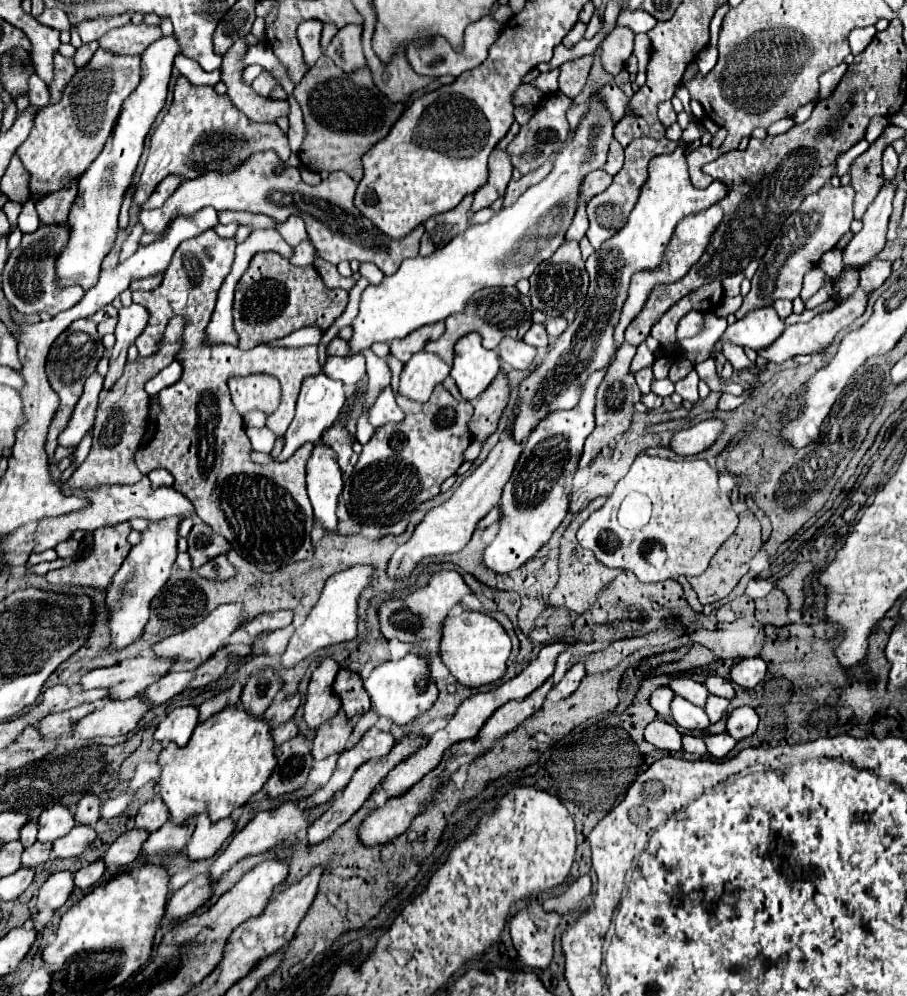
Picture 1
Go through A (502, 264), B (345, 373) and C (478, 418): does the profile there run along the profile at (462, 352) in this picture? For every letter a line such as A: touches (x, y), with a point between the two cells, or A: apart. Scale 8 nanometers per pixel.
A: apart
B: apart
C: touches (488, 386)

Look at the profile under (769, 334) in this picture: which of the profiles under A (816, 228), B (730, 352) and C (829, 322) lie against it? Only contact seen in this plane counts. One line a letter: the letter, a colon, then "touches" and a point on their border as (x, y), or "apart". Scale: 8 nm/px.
A: touches (754, 310)
B: touches (732, 344)
C: touches (773, 342)

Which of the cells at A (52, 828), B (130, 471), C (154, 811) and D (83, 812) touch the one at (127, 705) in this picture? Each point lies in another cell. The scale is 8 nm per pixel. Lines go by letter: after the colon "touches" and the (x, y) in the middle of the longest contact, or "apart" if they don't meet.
A: apart
B: apart
C: apart
D: apart

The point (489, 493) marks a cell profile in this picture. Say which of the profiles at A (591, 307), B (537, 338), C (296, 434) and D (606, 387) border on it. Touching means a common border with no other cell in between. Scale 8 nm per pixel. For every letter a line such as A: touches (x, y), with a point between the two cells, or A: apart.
A: touches (513, 437)
B: apart
C: apart
D: apart

